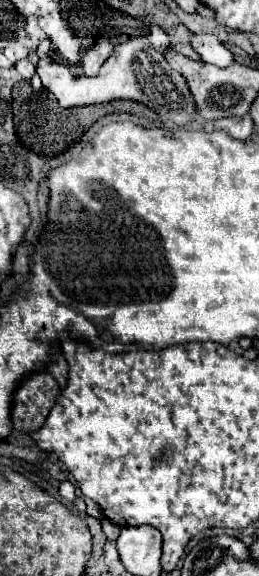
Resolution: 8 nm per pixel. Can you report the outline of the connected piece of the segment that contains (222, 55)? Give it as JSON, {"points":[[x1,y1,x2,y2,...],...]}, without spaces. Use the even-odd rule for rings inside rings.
{"points":[[196,34,196,36,192,36,190,44,200,54,202,62,208,62,208,64,214,64,220,68,230,66,234,62,232,52,212,34]]}

